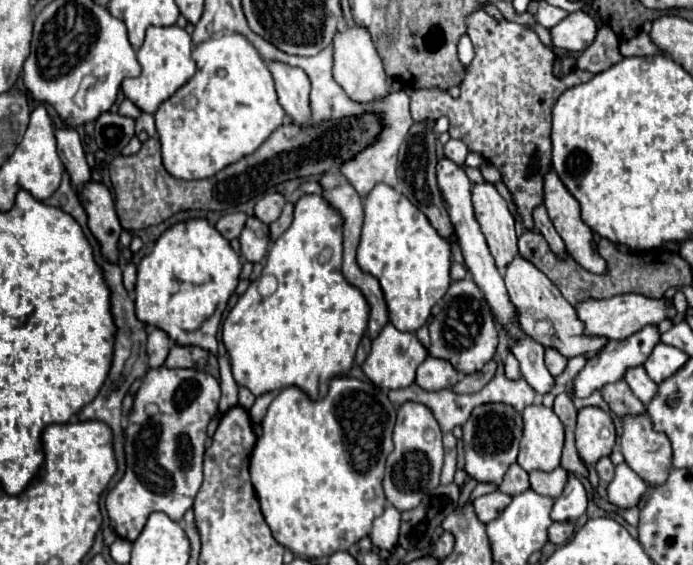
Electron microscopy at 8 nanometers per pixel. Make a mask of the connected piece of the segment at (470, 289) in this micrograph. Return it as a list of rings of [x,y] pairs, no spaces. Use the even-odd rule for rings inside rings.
[[[466,277],[462,281],[454,281],[446,295],[442,297],[442,307],[434,315],[428,325],[430,329],[430,355],[452,363],[452,367],[464,375],[480,371],[496,353],[498,331],[494,323],[494,315],[478,289],[478,285]]]

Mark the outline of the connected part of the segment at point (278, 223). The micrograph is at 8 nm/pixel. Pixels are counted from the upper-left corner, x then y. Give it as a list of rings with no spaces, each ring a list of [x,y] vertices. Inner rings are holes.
[[[286,203],[284,209],[282,209],[282,215],[270,225],[270,241],[276,241],[292,223],[292,211],[294,211],[294,205],[292,203]]]

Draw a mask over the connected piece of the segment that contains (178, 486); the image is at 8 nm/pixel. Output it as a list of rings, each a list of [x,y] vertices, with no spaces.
[[[168,367],[150,369],[134,397],[134,405],[128,413],[128,425],[124,429],[126,435],[126,473],[118,481],[114,489],[106,495],[106,511],[112,521],[114,533],[126,541],[134,541],[150,513],[162,511],[172,521],[182,521],[184,513],[192,509],[194,497],[202,485],[202,459],[204,459],[204,441],[206,441],[206,427],[210,417],[218,413],[218,399],[220,399],[220,385],[218,381],[204,373],[204,371],[172,371]]]

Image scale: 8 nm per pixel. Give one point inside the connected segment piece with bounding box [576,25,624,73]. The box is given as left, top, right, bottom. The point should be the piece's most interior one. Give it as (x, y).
(605, 51)

